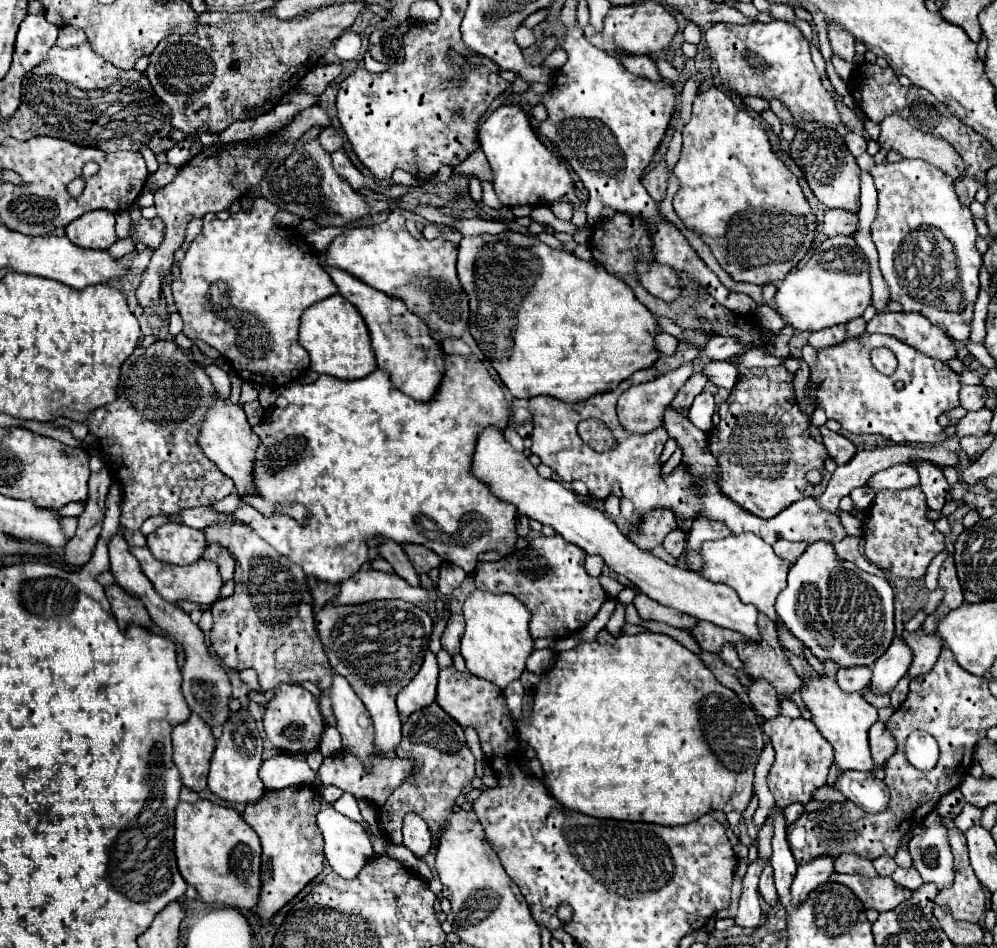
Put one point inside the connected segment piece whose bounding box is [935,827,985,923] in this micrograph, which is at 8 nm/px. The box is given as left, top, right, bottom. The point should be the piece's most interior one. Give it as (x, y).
(965, 899)

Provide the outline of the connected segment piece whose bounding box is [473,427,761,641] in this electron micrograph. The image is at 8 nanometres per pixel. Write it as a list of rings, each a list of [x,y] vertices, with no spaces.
[[[487,427],[477,441],[473,473],[481,481],[485,481],[497,497],[501,497],[507,503],[513,503],[519,513],[527,515],[529,519],[537,519],[543,525],[551,525],[561,537],[565,537],[565,541],[579,545],[585,553],[599,555],[611,571],[625,575],[633,585],[641,589],[641,593],[649,595],[657,603],[679,609],[681,613],[687,613],[699,621],[709,621],[719,627],[733,629],[753,641],[761,641],[757,629],[759,611],[755,605],[745,605],[737,597],[737,593],[727,585],[711,583],[695,571],[673,567],[661,561],[653,555],[653,551],[639,549],[619,531],[619,527],[609,517],[605,517],[603,511],[579,501],[579,497],[573,491],[565,489],[559,481],[543,479],[529,463],[529,459],[523,453],[515,451],[505,441],[503,433],[495,427]]]

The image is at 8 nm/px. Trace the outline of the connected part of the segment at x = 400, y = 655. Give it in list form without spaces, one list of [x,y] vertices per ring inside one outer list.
[[[369,601],[365,605],[333,605],[327,603],[317,615],[315,615],[315,629],[317,635],[321,635],[321,643],[325,649],[325,655],[333,667],[335,673],[345,675],[357,697],[363,701],[367,711],[371,713],[373,727],[375,727],[375,745],[381,749],[383,757],[393,755],[399,741],[401,741],[401,719],[395,707],[397,693],[409,683],[413,675],[417,675],[425,651],[429,649],[429,637],[433,629],[431,617],[419,609],[413,603],[407,601]]]

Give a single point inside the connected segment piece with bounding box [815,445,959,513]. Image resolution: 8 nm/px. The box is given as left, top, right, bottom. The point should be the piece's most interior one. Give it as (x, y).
(856, 473)

